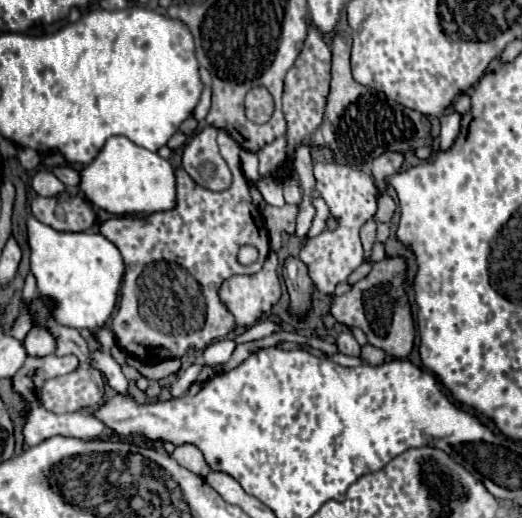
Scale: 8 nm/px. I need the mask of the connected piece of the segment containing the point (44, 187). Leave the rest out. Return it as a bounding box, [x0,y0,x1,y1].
[31,170,65,196]

